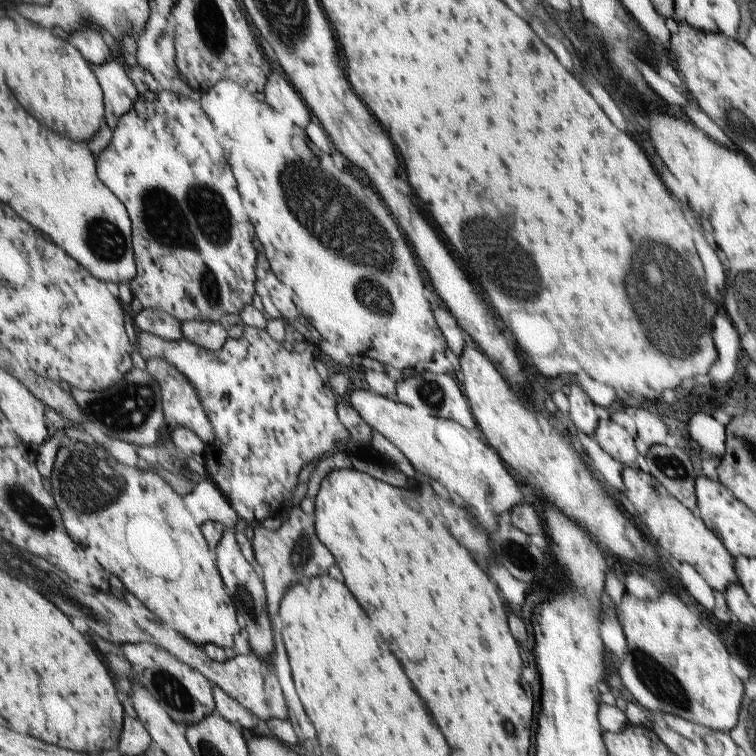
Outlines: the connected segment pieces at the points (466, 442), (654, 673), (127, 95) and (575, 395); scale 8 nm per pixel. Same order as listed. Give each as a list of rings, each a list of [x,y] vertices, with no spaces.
[[[367,389],[351,391],[347,399],[362,420],[388,438],[422,476],[438,480],[449,493],[458,494],[468,506],[474,506],[478,512],[490,510],[502,514],[508,510],[510,514],[511,509],[522,504],[522,492],[510,476],[507,464],[484,442],[478,428],[472,434],[467,427],[452,419],[426,415],[396,398],[373,394]]]
[[[624,593],[622,602],[616,606],[618,620],[628,640],[628,656],[620,666],[620,678],[632,696],[646,711],[662,710],[686,721],[707,727],[713,731],[728,733],[739,723],[742,712],[744,686],[730,670],[728,650],[704,624],[688,610],[688,606],[674,594],[661,594],[658,600],[640,600],[634,594]]]
[[[122,60],[110,61],[103,65],[92,65],[103,86],[106,102],[106,122],[116,130],[120,124],[120,118],[127,115],[135,107],[140,98],[140,92],[136,91],[136,84],[130,78],[126,67],[122,66]]]
[[[578,384],[570,386],[570,392],[566,394],[569,398],[570,418],[578,426],[578,430],[586,432],[588,436],[595,433],[599,419],[594,404],[590,397]]]

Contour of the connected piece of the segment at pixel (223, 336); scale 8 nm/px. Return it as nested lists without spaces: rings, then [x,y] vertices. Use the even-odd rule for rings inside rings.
[[[188,320],[182,322],[182,335],[186,340],[210,350],[222,350],[228,340],[224,322],[206,322],[206,320]]]

